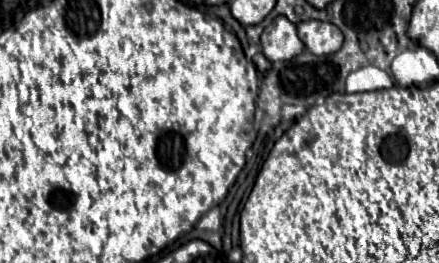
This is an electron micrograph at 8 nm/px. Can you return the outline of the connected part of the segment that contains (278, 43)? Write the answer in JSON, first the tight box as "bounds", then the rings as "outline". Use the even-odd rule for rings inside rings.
{"bounds":[261,16,303,62],"outline":[[[277,16],[261,34],[261,48],[269,62],[291,60],[303,52],[303,42],[297,36],[297,28],[285,16]]]}

